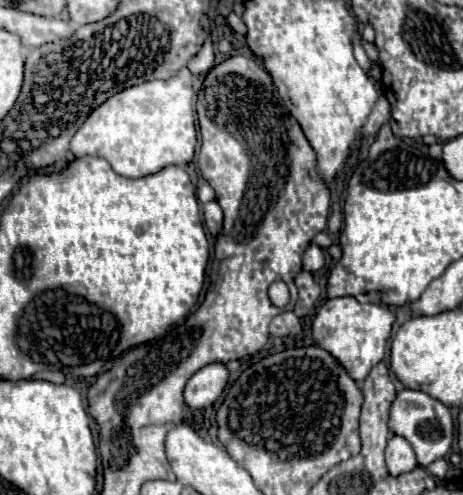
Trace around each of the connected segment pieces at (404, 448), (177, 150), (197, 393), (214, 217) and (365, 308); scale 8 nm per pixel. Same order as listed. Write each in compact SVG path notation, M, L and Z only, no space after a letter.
M390 436L386 446L386 468L392 476L400 476L418 468L414 450L402 436Z
M184 68L168 80L150 80L108 98L74 134L70 150L76 158L100 156L110 162L114 172L126 178L142 178L170 164L186 166L194 158L196 148L194 114L196 94L192 90L192 74Z
M208 364L200 368L184 388L184 400L192 410L202 410L212 406L224 392L228 384L230 370L226 364Z
M212 200L212 202L206 202L202 208L204 208L206 228L210 230L212 236L218 236L218 232L222 230L222 210L220 210L220 206Z
M340 296L326 300L326 304L318 310L312 322L312 336L318 342L318 346L328 350L356 382L364 382L372 366L376 366L384 358L392 324L394 314L388 310L388 306L360 304L352 296Z

